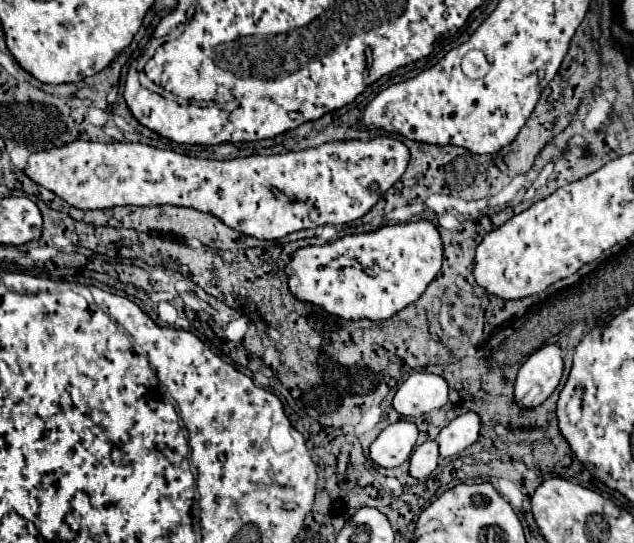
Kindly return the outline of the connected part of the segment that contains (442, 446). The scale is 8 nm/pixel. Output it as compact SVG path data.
M465 412L457 416L453 422L449 422L445 428L441 428L437 436L439 444L439 456L451 458L469 448L479 438L481 420L475 412Z

